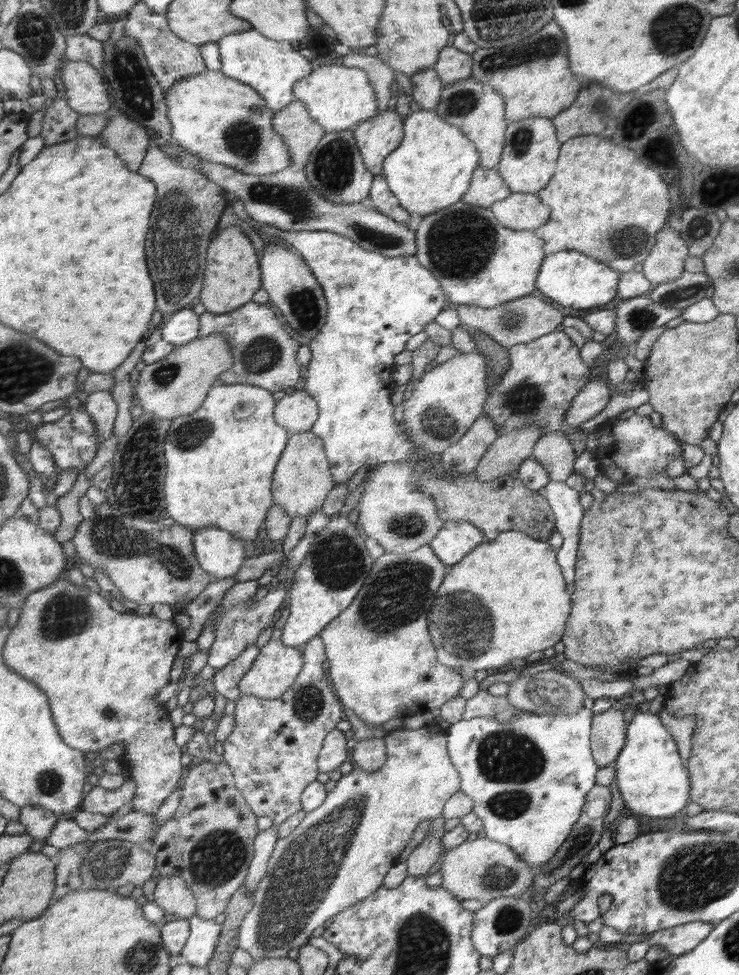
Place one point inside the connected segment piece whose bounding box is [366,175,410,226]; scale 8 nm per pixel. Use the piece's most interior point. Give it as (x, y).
(381, 199)

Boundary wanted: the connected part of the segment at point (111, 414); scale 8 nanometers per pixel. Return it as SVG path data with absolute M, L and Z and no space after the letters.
M113 391L95 392L84 396L85 407L99 428L99 444L115 434L115 426L119 417L119 404Z

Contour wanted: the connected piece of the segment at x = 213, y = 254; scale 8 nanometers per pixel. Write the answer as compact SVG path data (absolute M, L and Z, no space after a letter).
M232 225L217 235L216 240L209 248L208 274L205 277L205 286L201 294L201 302L207 310L217 314L231 313L241 306L252 301L252 297L262 288L262 271L258 270L258 256L250 244L250 240L244 236L238 225Z

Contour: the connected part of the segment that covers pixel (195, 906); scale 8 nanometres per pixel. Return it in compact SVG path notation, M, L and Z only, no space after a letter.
M181 876L159 879L155 901L166 910L169 918L190 919L199 912L199 899L188 881Z

